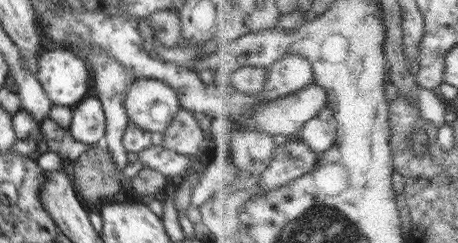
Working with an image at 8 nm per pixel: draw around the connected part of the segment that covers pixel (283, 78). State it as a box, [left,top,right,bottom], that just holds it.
[266,54,316,101]

